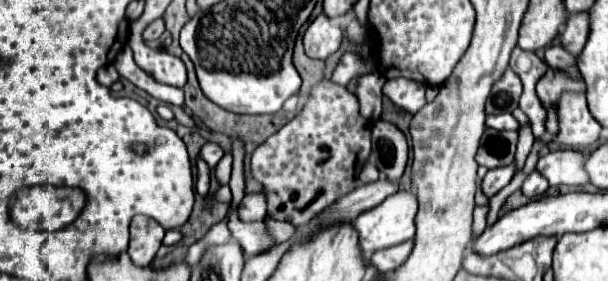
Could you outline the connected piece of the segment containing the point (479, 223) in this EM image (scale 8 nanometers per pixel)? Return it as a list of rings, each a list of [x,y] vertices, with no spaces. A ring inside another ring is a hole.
[[[482,205],[482,207],[476,207],[474,209],[474,235],[478,237],[484,229],[486,229],[486,215],[488,215],[488,205]]]

